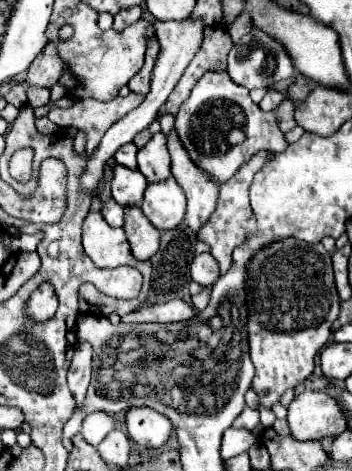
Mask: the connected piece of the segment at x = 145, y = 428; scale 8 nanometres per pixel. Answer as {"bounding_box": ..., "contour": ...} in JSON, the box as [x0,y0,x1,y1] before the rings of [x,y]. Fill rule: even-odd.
{"bounding_box":[126,407,172,449],"contour":[[[132,407],[126,415],[128,435],[146,449],[160,449],[172,435],[172,423],[166,415],[150,407]]]}

